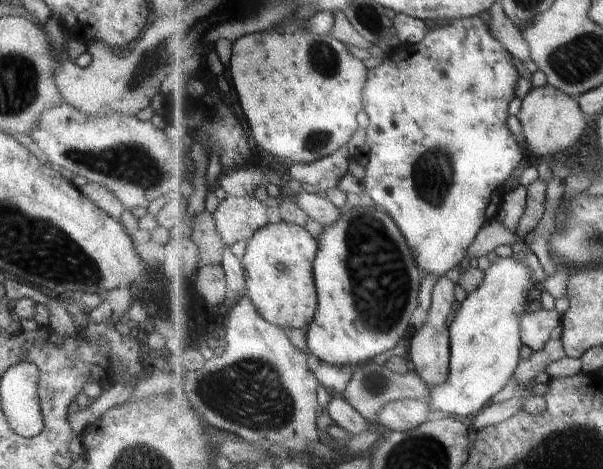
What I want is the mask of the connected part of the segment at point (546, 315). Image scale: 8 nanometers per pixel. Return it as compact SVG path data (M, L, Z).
M541 309L523 315L522 339L533 351L542 351L551 340L553 332L562 324L561 314Z

